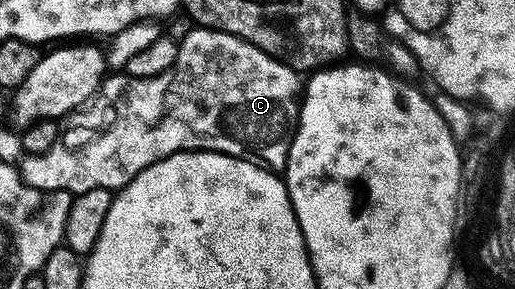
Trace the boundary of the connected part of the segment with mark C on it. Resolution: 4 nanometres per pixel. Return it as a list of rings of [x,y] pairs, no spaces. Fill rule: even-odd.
[[[197,27],[186,35],[184,41],[179,42],[180,50],[178,59],[170,71],[162,71],[162,75],[150,79],[138,79],[127,75],[108,75],[101,81],[99,90],[95,97],[79,110],[78,115],[67,118],[63,126],[60,138],[50,147],[50,151],[25,156],[24,162],[19,162],[18,168],[21,177],[30,187],[38,187],[46,191],[66,191],[73,195],[82,191],[94,191],[95,189],[110,189],[119,191],[129,185],[142,170],[166,159],[175,153],[186,153],[189,151],[211,151],[214,153],[225,153],[231,157],[242,157],[246,161],[254,161],[273,171],[283,171],[288,166],[288,152],[292,143],[292,135],[296,131],[296,123],[300,120],[300,103],[302,93],[302,77],[297,70],[284,64],[278,57],[271,57],[266,51],[262,51],[257,45],[243,41],[229,33],[223,33],[217,29],[202,29]]]

